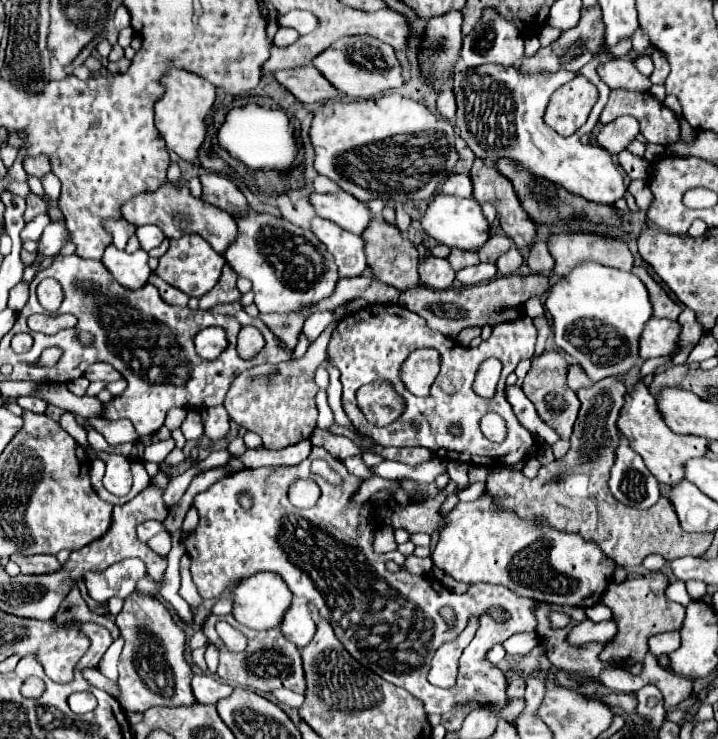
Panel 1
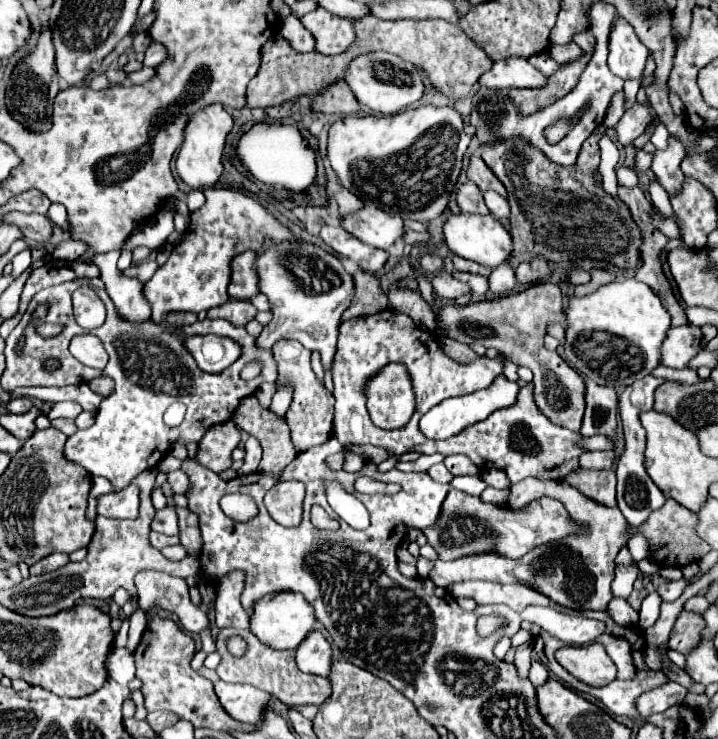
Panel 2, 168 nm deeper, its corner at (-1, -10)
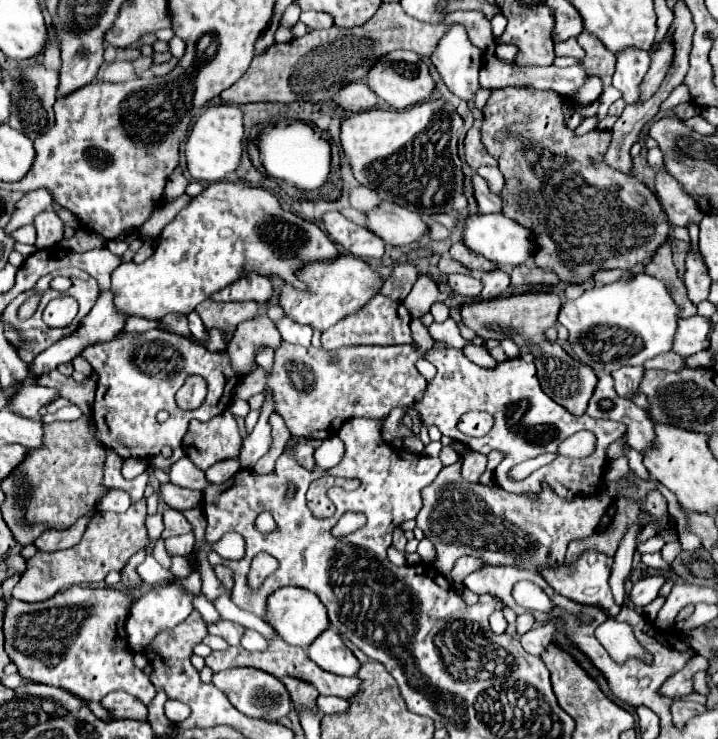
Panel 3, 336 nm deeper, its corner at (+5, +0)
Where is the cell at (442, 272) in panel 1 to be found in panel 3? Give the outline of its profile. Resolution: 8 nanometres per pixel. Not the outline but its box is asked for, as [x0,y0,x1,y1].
[447,274,481,298]

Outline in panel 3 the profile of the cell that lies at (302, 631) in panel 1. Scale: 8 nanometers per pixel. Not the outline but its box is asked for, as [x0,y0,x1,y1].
[307,628,359,676]

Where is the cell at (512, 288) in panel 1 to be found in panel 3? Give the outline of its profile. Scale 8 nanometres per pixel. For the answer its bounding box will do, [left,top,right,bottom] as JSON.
[459,292,597,416]

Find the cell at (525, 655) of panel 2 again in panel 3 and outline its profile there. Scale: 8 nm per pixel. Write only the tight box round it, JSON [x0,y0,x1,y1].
[515,612,535,636]

